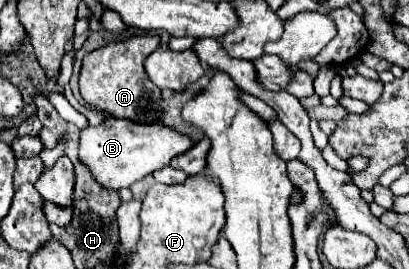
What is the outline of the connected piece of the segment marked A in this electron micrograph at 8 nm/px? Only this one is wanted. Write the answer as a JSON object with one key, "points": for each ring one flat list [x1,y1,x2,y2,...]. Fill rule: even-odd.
{"points":[[131,36,121,42,111,42,103,48,93,50,83,58,83,68,79,76,79,88,83,100,95,110,111,118,127,118,137,124,157,122,163,114,161,88,155,86,145,72,145,58,159,48,159,36]]}

